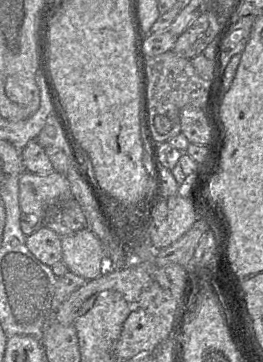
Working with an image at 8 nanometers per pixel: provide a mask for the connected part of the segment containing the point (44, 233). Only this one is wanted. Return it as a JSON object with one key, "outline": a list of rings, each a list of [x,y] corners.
{"outline":[[[45,226],[26,237],[26,246],[37,260],[47,266],[62,261],[61,238]]]}

